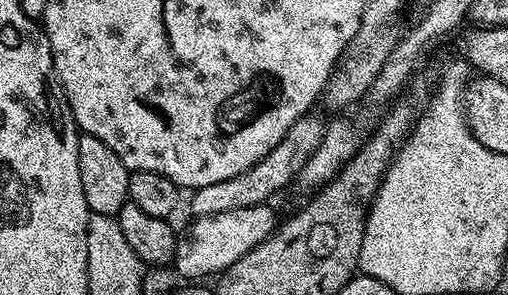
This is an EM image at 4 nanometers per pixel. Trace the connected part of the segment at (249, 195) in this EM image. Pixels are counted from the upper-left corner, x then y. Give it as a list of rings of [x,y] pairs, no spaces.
[[[310,113],[302,115],[300,119],[295,121],[295,125],[291,125],[291,129],[283,137],[283,141],[279,145],[275,145],[275,149],[271,149],[271,153],[267,153],[267,157],[263,157],[251,169],[247,169],[243,173],[239,173],[239,177],[231,177],[227,181],[219,181],[215,185],[207,185],[206,187],[196,188],[192,192],[193,200],[190,201],[189,207],[194,212],[194,216],[214,215],[215,213],[223,213],[224,211],[233,211],[237,207],[254,207],[260,203],[268,204],[269,198],[276,193],[280,187],[285,187],[289,182],[296,180],[300,176],[303,165],[309,159],[311,153],[315,153],[315,149],[321,144],[321,138],[325,136],[326,124],[320,123],[315,117],[316,114]]]

